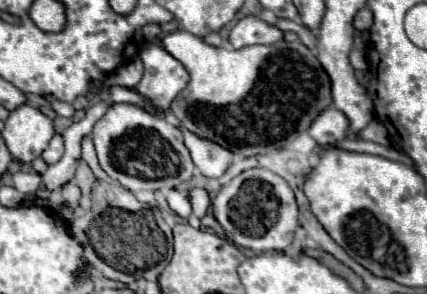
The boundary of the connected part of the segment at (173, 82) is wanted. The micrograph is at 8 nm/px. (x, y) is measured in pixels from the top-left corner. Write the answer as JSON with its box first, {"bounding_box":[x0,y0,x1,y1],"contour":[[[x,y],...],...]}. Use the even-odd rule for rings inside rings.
{"bounding_box":[135,44,187,112],"contour":[[[147,44],[139,58],[145,64],[145,74],[135,90],[147,96],[155,108],[169,112],[171,100],[187,86],[187,70],[157,44]]]}

